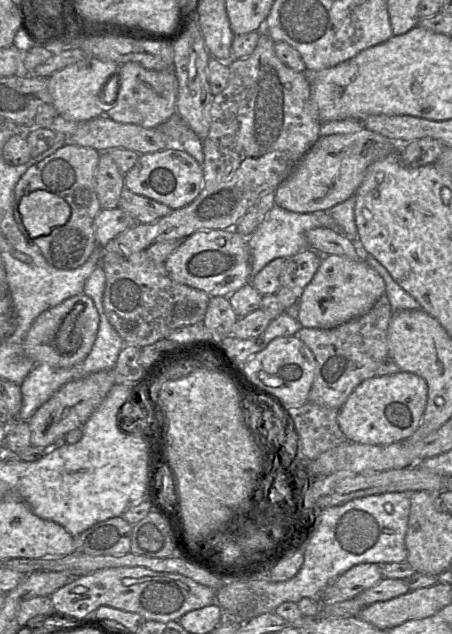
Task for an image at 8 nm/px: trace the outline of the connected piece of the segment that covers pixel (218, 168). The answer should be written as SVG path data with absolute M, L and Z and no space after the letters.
M263 27L254 52L249 57L229 62L228 85L213 97L210 129L206 138L202 140L203 186L196 199L152 223L137 223L110 240L101 247L101 265L103 256L108 253L130 255L146 250L157 242L184 240L200 230L233 229L262 197L275 193L296 164L320 138L321 121L317 105L311 96L308 74L286 66L276 56L274 46L275 42Z

